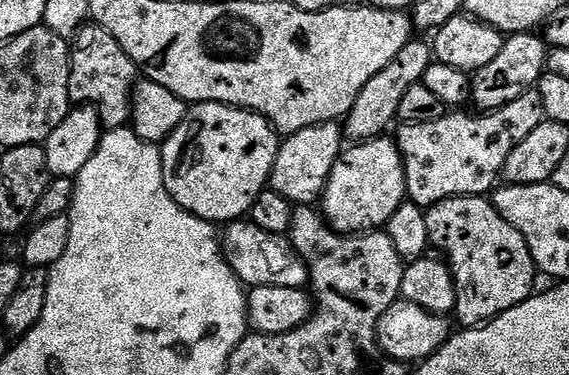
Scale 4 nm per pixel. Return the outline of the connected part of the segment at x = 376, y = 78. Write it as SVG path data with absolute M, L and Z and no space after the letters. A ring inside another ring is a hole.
M413 39L408 45L397 54L397 59L389 63L361 87L361 95L357 95L357 103L347 112L345 118L345 133L352 142L372 141L375 137L382 137L388 132L391 124L396 124L401 107L401 99L409 87L422 82L425 71L433 64L433 45L427 39ZM423 40L423 41L419 41ZM347 124L347 125L346 125ZM352 137L352 138L351 138Z

